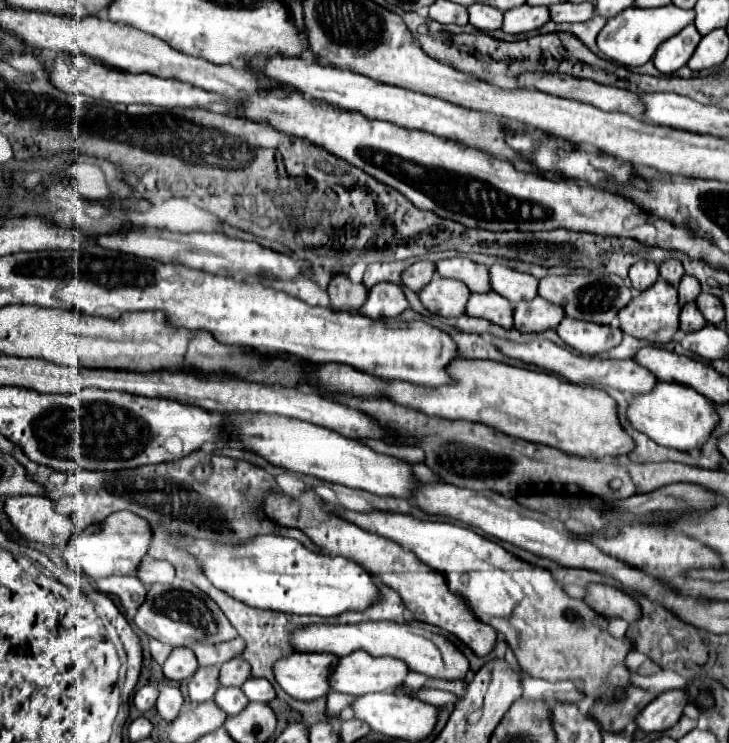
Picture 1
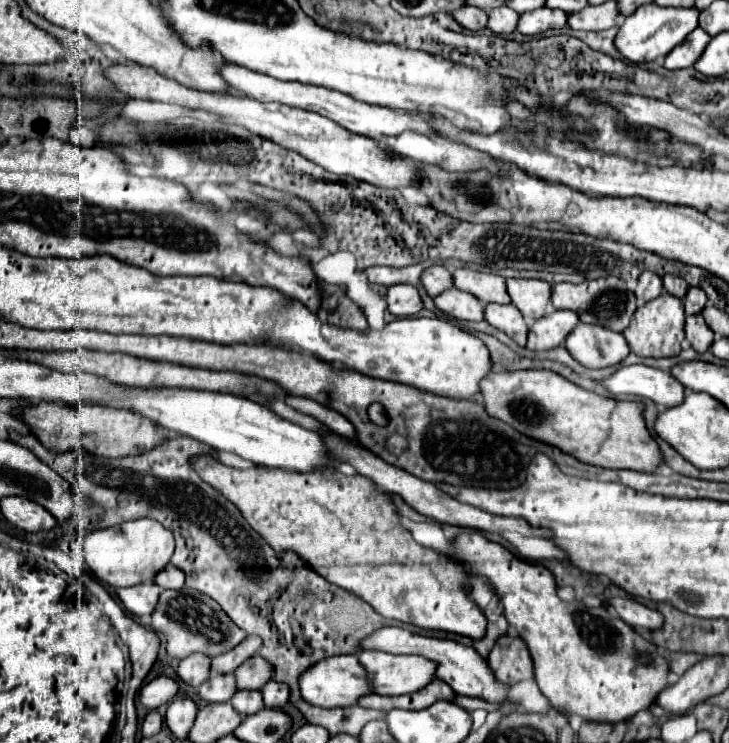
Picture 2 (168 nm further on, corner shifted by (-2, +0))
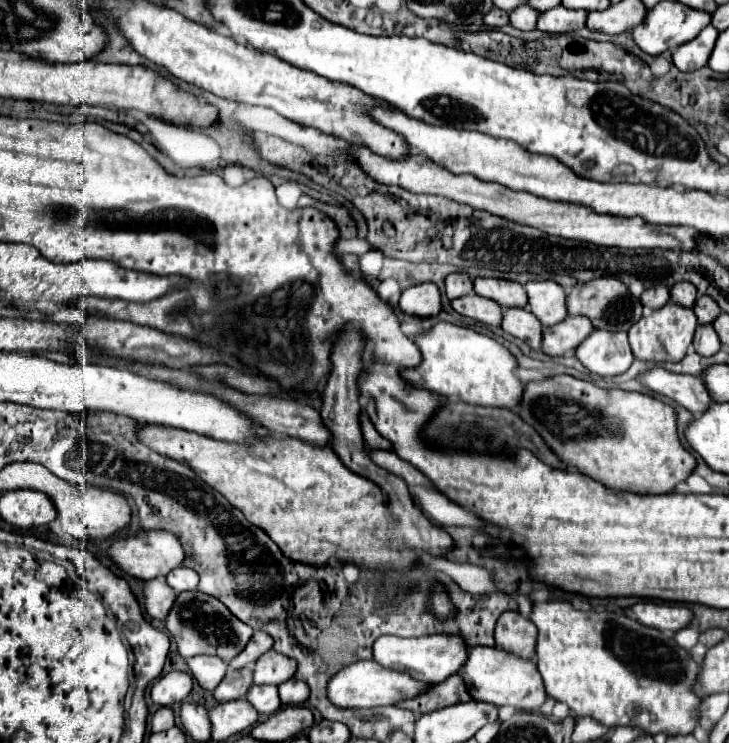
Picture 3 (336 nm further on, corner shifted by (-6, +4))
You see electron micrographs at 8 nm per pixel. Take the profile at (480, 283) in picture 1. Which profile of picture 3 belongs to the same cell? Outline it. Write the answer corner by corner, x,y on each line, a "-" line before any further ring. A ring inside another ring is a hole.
476,277
474,291
482,297
488,297
496,301
502,307
524,307
526,305
526,291
524,285
510,279
498,279
498,277

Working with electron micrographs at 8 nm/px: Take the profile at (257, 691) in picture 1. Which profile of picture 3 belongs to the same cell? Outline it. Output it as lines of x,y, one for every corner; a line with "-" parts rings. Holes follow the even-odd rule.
288,679
282,685
278,685
278,693
280,693
282,705
300,705
306,701
306,695
310,693
310,689
306,687
306,683
298,679

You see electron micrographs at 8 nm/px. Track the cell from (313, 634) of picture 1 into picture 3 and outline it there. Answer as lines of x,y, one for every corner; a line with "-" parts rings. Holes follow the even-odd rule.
472,647
462,667
462,677
466,685
472,687
472,691
476,693
472,695
472,699
494,703
496,707
512,705
516,709
530,711
542,705
546,699
546,691
536,663
526,659
514,659
514,655
506,655
506,651
498,651
496,647

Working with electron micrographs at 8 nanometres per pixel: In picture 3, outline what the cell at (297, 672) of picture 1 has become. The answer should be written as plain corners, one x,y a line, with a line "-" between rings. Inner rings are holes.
356,661
352,665
346,665
340,669
326,685
326,695
330,703
336,707
378,707
378,705
394,705
400,699
410,699
418,693
422,693
428,685
426,683
414,683
414,679
408,679
408,675
402,675
398,671
390,671
376,661

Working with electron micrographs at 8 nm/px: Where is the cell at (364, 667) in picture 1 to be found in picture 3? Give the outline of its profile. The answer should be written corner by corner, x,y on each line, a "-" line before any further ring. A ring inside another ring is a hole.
382,635
374,641
374,659
386,669
408,673
412,679
426,685
438,685
446,677
460,671
462,663
466,661
466,647
462,639
454,639
452,635
428,635
418,639

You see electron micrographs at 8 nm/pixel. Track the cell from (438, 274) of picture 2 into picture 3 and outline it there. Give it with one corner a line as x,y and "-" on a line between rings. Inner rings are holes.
450,273
444,283
446,283
446,297
450,301
456,297
472,293
472,281
466,273

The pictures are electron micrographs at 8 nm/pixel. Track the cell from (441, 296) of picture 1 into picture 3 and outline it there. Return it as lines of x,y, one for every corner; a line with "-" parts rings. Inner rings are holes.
468,293
464,297
454,299
452,307
456,313
470,317
474,321
486,323
486,325
500,325
500,321
502,321
502,307
498,303
494,303
492,299
480,297
476,293

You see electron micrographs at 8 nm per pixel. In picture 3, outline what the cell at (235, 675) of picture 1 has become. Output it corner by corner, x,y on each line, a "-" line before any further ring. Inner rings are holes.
274,649
266,651
254,667
254,683
256,685
278,685
286,679
294,677
294,659
276,653

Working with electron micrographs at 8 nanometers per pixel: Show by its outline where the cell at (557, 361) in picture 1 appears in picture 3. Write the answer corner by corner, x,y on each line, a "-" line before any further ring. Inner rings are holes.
652,367
640,373
638,381
650,391
660,393
686,407
692,415
700,415
702,411
706,411
706,403
710,403
710,395
702,379
694,375
680,375
662,367

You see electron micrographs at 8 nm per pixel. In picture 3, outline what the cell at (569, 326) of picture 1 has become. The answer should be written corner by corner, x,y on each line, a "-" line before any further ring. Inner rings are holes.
594,329
576,347
576,357
590,373
602,377
620,375
634,361
626,331
606,331
606,329

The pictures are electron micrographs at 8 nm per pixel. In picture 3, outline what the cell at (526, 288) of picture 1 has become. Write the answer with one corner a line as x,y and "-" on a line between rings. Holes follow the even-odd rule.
540,279
540,281
528,281
524,283
524,289
528,293
528,307
538,317
538,321
544,327
550,327
558,321
562,321
566,311
566,293
562,285
558,285
552,279

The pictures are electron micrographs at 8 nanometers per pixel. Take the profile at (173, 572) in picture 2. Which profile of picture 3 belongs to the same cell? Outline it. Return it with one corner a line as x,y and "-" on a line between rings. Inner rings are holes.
176,567
166,575
166,583
178,593
178,591
192,591
198,585
198,573
188,567

